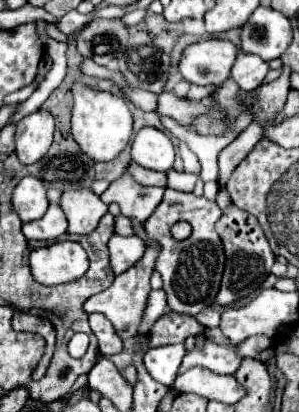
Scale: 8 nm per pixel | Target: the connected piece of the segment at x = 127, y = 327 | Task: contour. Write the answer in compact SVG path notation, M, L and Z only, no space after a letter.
M132 218L132 228L134 228L134 234L136 234L138 238L142 238L144 244L146 244L144 256L142 256L130 270L118 274L118 276L114 278L114 282L112 282L110 288L106 288L104 292L100 292L100 294L96 294L96 296L90 296L90 298L84 302L84 310L86 310L88 314L90 314L90 312L100 312L100 314L104 314L104 316L114 324L114 328L116 328L116 332L120 334L122 340L126 340L126 338L130 338L130 336L136 336L138 326L142 324L142 314L144 314L144 308L146 308L146 304L148 304L148 296L150 296L150 292L152 292L152 288L150 288L150 274L152 274L152 270L154 270L156 258L160 256L160 246L156 246L156 242L152 242L152 238L148 236L148 232L146 232L146 228L144 228L144 222L138 222L136 218Z

